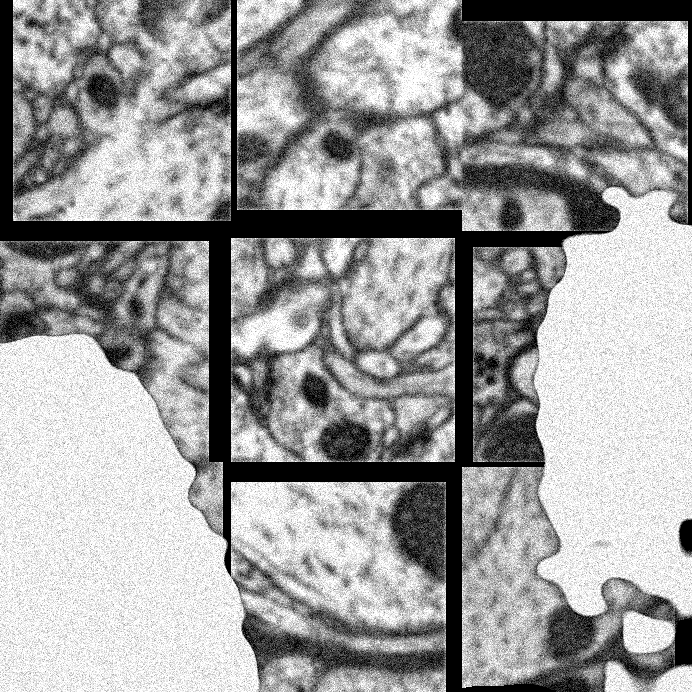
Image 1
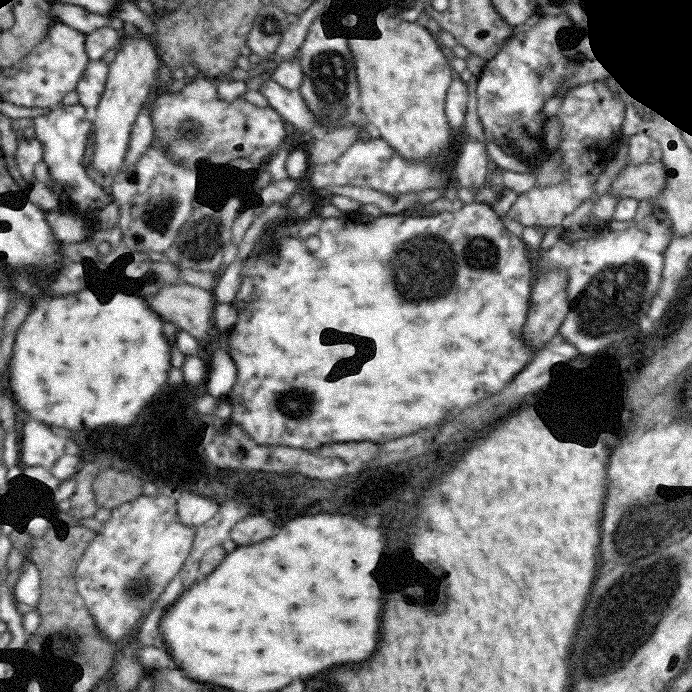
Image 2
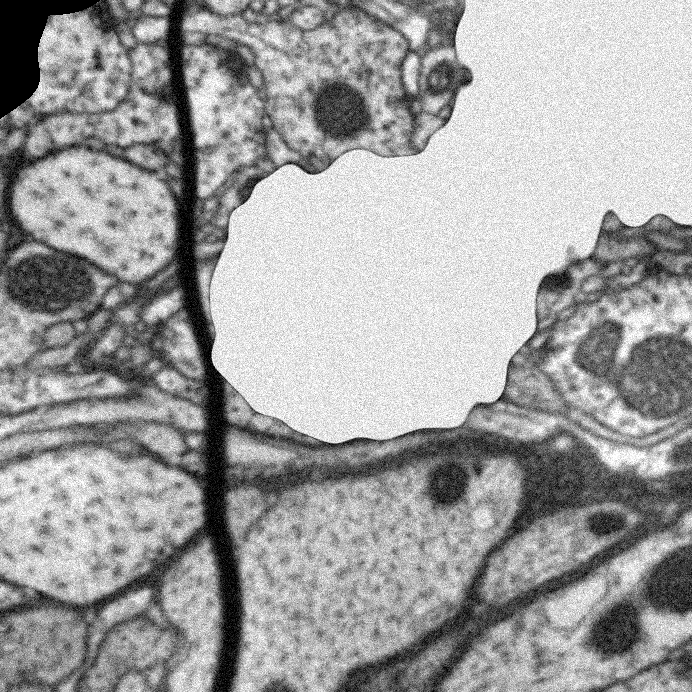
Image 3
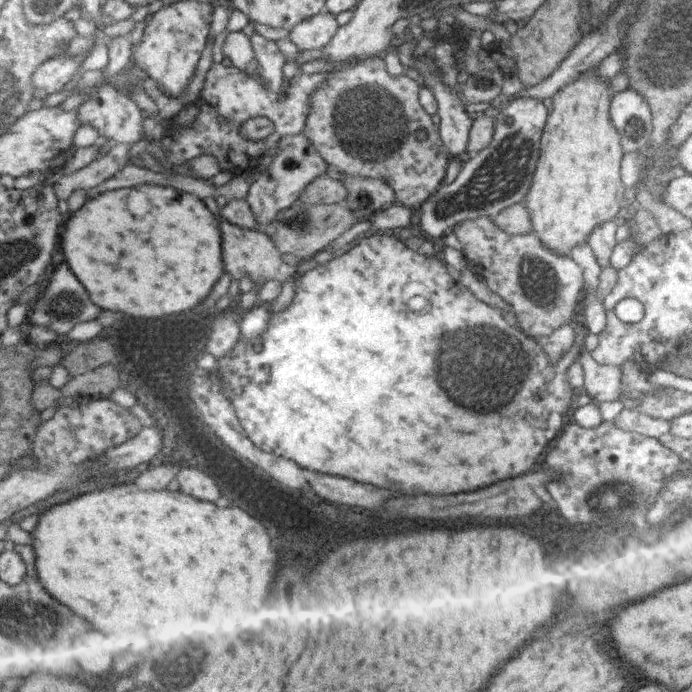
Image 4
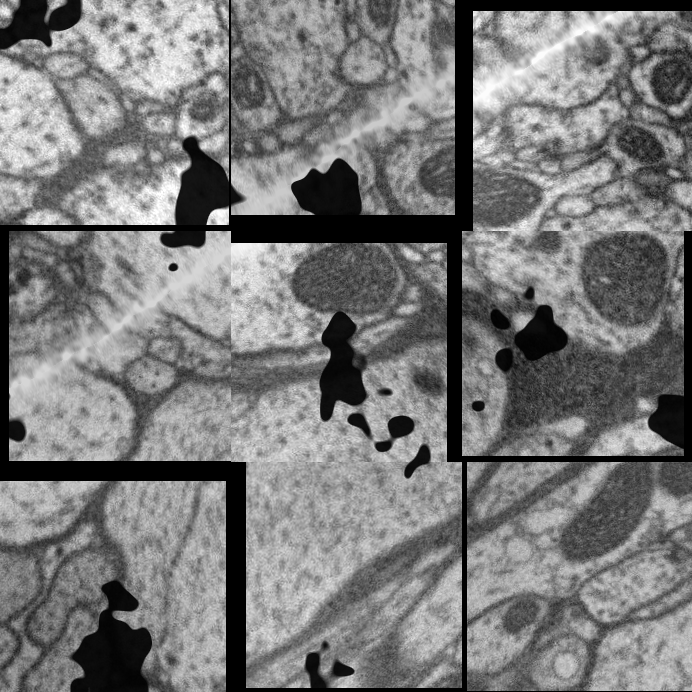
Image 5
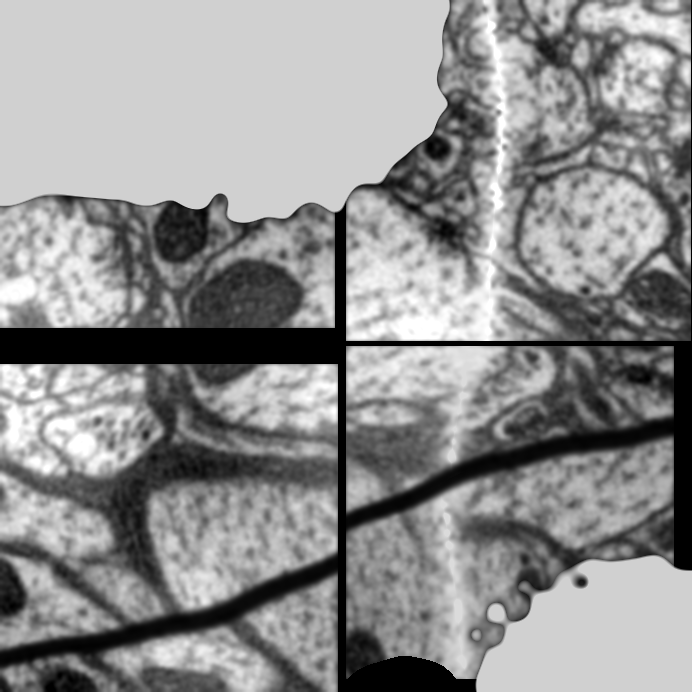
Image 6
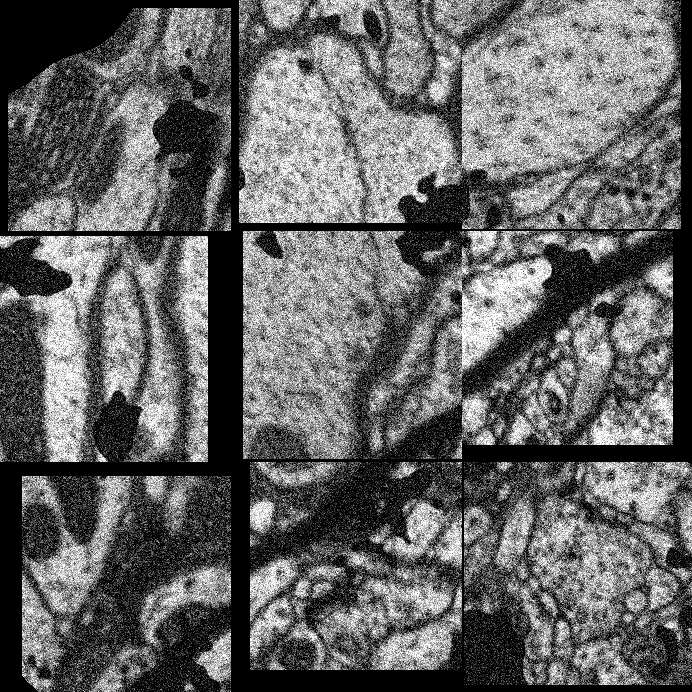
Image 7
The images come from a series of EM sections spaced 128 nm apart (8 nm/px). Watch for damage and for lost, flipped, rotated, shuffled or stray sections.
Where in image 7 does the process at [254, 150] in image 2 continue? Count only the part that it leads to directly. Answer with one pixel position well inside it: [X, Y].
[587, 565]

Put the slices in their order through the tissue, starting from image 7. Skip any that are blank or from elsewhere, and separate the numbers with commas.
7, 5, 3, 1, 6, 4, 2

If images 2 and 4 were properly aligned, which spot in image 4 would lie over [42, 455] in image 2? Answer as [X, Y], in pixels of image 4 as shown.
[62, 313]

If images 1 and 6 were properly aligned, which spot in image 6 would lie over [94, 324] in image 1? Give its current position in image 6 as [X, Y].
[620, 382]

